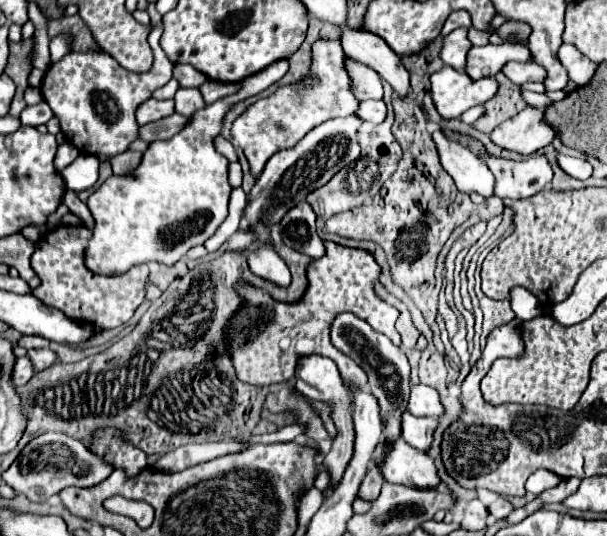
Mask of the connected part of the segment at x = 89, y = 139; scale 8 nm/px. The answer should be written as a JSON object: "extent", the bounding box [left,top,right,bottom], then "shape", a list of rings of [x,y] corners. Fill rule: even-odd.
{"extent":[41,23,173,159],"shape":[[[161,23],[151,31],[155,63],[147,73],[133,73],[119,67],[119,63],[115,63],[115,57],[107,55],[107,51],[69,53],[59,63],[49,65],[49,69],[45,71],[41,93],[53,109],[53,115],[59,119],[65,139],[81,153],[107,159],[127,151],[129,143],[137,139],[139,125],[135,121],[135,109],[139,107],[139,103],[147,101],[155,89],[169,83],[173,77],[173,63],[167,59],[165,51],[159,45],[161,31]],[[87,67],[93,67],[95,71],[95,77],[91,81],[85,77]]]}

